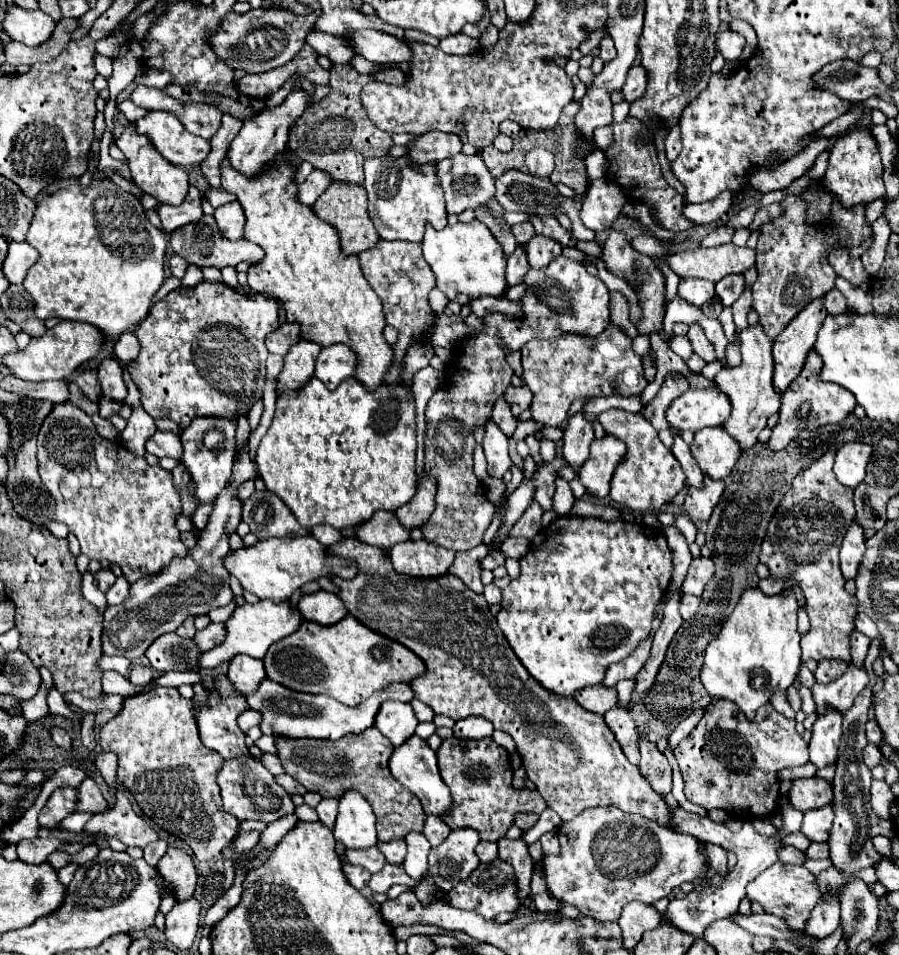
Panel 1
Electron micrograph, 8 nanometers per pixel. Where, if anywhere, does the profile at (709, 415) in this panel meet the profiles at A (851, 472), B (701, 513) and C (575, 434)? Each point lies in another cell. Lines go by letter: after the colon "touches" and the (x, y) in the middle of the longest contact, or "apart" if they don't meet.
A: apart
B: apart
C: apart

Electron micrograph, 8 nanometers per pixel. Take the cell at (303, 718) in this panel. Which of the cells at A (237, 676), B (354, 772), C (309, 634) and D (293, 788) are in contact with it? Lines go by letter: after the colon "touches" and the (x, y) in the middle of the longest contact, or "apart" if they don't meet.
A: touches (258, 687)
B: touches (322, 738)
C: touches (331, 696)
D: apart

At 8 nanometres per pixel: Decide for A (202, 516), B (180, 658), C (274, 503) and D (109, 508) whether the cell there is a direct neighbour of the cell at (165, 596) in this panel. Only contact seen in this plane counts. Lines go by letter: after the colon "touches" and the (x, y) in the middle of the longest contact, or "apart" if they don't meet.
A: touches (209, 516)
B: touches (157, 638)
C: touches (241, 511)
D: touches (163, 567)

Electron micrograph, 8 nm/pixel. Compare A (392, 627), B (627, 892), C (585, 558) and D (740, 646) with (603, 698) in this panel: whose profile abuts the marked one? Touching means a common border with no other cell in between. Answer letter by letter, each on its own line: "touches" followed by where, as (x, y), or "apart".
A: touches (585, 709)
B: apart
C: touches (585, 687)
D: apart

